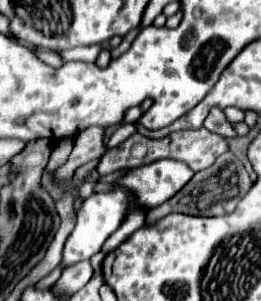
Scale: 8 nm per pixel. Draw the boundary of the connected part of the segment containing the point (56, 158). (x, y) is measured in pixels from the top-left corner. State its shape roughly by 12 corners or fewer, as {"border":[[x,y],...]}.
{"border":[[60,140],[46,170],[52,172],[68,160],[72,140]]}

